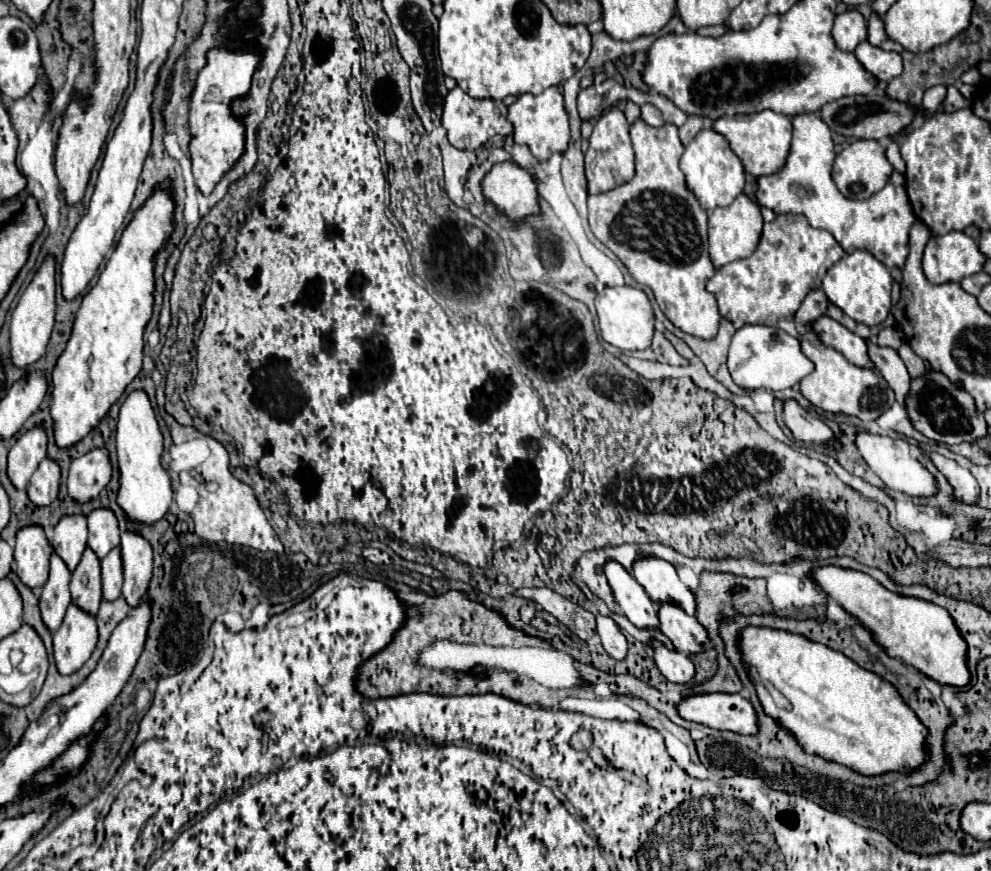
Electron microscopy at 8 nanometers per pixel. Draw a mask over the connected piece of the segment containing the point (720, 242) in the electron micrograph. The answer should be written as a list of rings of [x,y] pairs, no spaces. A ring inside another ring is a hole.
[[[740,194],[730,206],[716,208],[708,218],[708,244],[710,244],[710,260],[714,268],[722,268],[728,262],[748,258],[762,234],[762,214],[754,200],[746,194]]]

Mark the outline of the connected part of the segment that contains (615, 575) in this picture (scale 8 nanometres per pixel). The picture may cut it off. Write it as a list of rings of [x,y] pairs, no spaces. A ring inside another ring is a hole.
[[[606,562],[604,572],[614,592],[616,604],[620,606],[620,612],[636,628],[658,628],[660,622],[656,618],[656,604],[648,598],[634,576],[630,576],[618,562]]]

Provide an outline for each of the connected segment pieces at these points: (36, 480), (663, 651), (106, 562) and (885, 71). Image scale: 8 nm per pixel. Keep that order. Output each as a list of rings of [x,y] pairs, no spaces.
[[[44,458],[28,484],[28,498],[36,506],[50,506],[58,496],[60,486],[60,468],[54,460]]]
[[[652,642],[652,646],[654,646],[654,662],[656,662],[658,670],[670,682],[686,684],[694,678],[696,670],[694,670],[694,664],[690,662],[690,658],[684,658],[684,654],[676,652],[676,650],[668,650],[660,642]]]
[[[114,548],[102,560],[102,598],[106,602],[112,602],[120,598],[120,590],[122,590],[122,560],[120,550]]]
[[[860,42],[860,46],[854,50],[854,56],[876,80],[890,82],[892,78],[902,74],[900,54],[876,48],[870,42]]]

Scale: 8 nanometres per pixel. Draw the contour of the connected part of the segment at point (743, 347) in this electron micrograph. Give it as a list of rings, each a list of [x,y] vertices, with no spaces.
[[[746,324],[742,326],[730,344],[728,354],[728,370],[732,380],[746,390],[786,390],[798,384],[804,376],[814,370],[814,364],[802,354],[798,338],[788,336],[784,330],[776,326],[760,326],[760,324]]]

